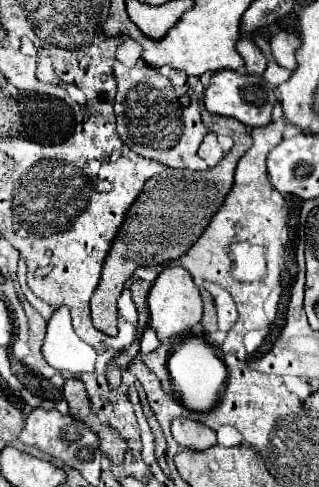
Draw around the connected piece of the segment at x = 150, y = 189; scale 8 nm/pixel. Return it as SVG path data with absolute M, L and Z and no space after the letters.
M202 111L202 121L206 123L208 131L214 133L228 133L234 139L234 147L230 155L226 155L216 167L204 171L204 173L184 173L184 171L172 171L166 169L156 175L156 179L148 179L142 187L142 193L138 199L130 205L126 219L122 227L118 229L118 237L114 237L112 247L104 259L100 283L90 299L90 311L92 311L92 321L94 327L106 335L116 335L116 319L118 319L118 309L116 301L124 289L124 283L128 277L138 267L152 267L152 265L164 265L168 261L174 261L182 257L204 233L220 205L224 203L228 191L234 185L234 169L240 157L250 149L252 137L242 123L236 119L226 119L226 117L214 117L208 115L208 111Z

